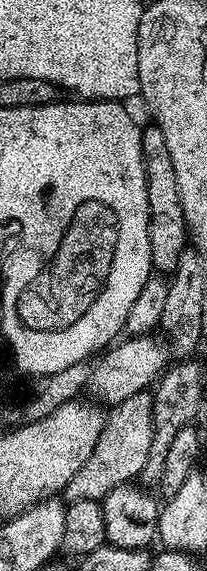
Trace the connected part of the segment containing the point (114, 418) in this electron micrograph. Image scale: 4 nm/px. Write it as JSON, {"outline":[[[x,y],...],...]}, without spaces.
{"outline":[[[149,391],[132,394],[132,398],[124,398],[124,402],[113,405],[106,412],[106,425],[100,430],[100,442],[96,442],[96,450],[72,474],[72,482],[68,482],[64,496],[67,501],[97,500],[102,501],[116,486],[137,481],[148,462],[148,454],[152,450],[152,402],[153,395]]]}

